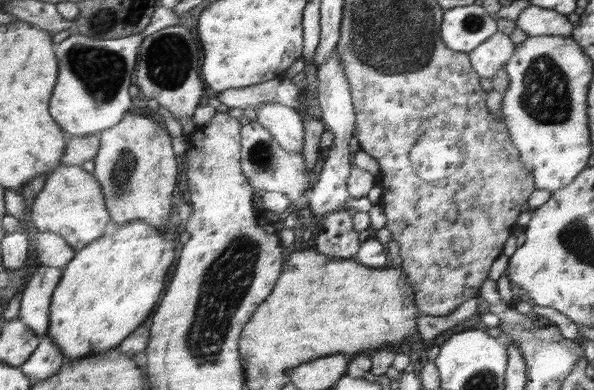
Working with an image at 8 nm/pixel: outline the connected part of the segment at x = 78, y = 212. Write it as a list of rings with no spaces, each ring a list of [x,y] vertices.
[[[61,165],[47,175],[45,186],[35,197],[30,216],[31,225],[34,225],[37,230],[61,234],[75,253],[108,232],[111,222],[110,211],[107,210],[99,180],[82,166],[71,165]]]

